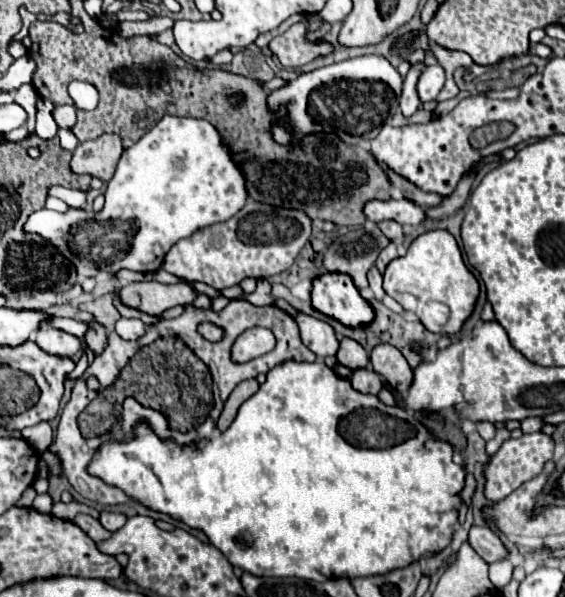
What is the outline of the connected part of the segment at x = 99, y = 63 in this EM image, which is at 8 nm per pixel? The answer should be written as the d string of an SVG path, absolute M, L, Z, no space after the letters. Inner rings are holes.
M36 21L29 28L29 37L32 47L28 49L28 57L36 63L36 73L32 77L32 85L36 87L38 95L50 99L54 105L74 105L72 97L68 95L70 81L86 81L98 89L100 101L94 111L76 111L76 125L72 127L74 135L80 141L96 139L102 133L116 133L122 137L124 147L132 147L146 131L150 131L164 115L178 115L178 117L196 117L210 121L226 139L226 143L234 151L234 159L242 165L246 175L246 187L252 199L270 203L276 207L288 209L302 209L310 215L310 219L332 221L336 225L364 225L368 219L364 215L364 205L372 199L390 199L390 181L384 169L374 161L374 157L364 151L362 147L346 145L336 135L308 135L302 143L282 147L274 143L270 137L270 125L274 123L276 115L266 107L266 91L258 81L252 81L242 75L232 75L220 69L206 69L202 73L192 73L192 65L184 63L170 47L158 43L154 37L132 37L122 39L116 29L102 27L94 29L92 33L82 31L74 33L68 27L52 21ZM230 93L244 93L244 103L240 109L234 109L226 97Z

